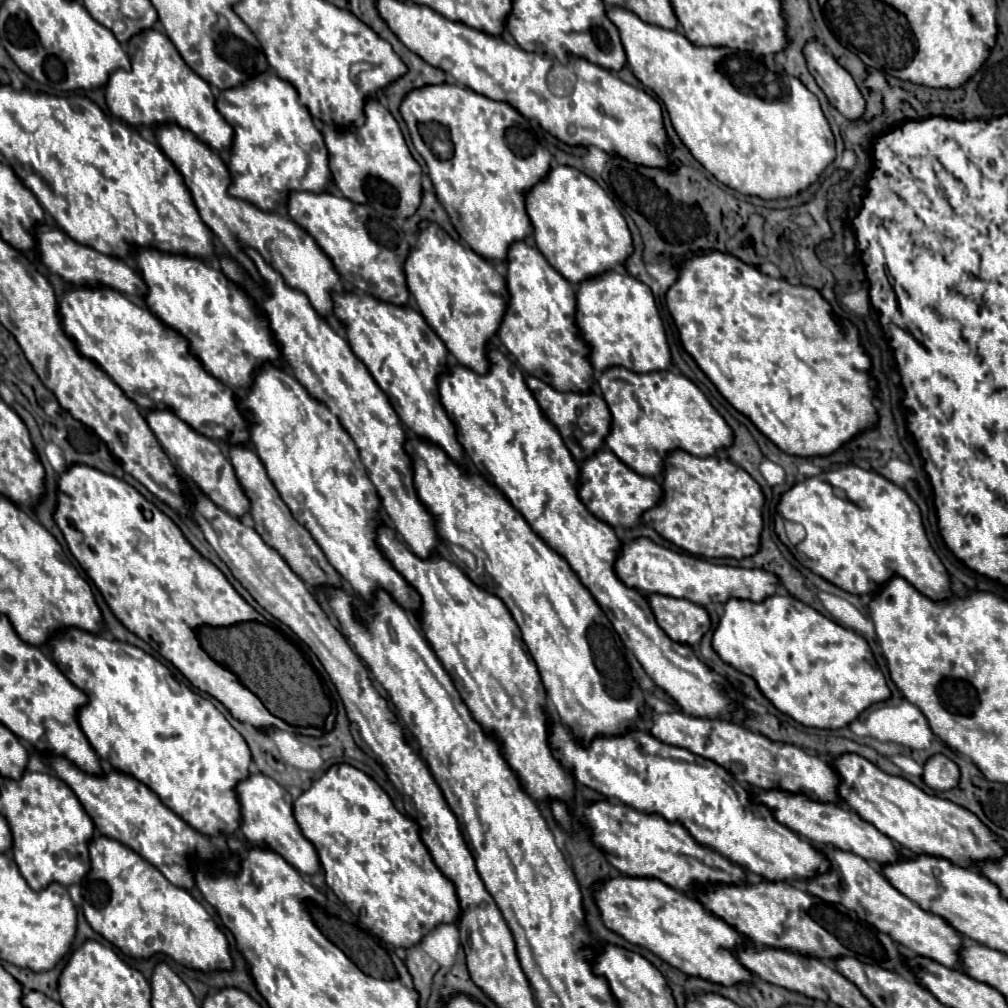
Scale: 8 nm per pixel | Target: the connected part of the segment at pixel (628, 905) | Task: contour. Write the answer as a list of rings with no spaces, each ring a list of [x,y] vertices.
[[[636,877],[608,879],[596,885],[594,893],[602,921],[610,931],[622,935],[634,945],[650,949],[682,973],[712,983],[740,983],[740,979],[752,975],[736,959],[736,947],[742,947],[748,939],[732,925],[724,923],[724,919],[712,919],[712,915],[704,911],[704,905],[696,903],[692,895],[676,891],[658,879]]]

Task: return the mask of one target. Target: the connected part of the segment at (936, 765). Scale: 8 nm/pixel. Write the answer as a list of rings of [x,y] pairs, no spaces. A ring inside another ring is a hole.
[[[934,755],[924,765],[924,783],[934,791],[950,791],[960,781],[960,771],[954,761],[944,755]]]

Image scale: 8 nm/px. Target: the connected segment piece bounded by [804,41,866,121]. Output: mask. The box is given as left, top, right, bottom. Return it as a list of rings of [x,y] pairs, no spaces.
[[[810,41],[804,49],[808,59],[808,69],[814,75],[820,89],[826,93],[828,101],[844,115],[846,119],[860,119],[866,109],[866,101],[856,87],[852,75],[836,63],[836,59],[826,53],[818,41]]]

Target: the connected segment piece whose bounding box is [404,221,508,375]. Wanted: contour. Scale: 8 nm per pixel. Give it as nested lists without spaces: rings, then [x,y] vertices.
[[[420,223],[420,235],[418,235],[418,247],[414,247],[406,259],[404,265],[408,289],[426,319],[426,323],[436,331],[436,335],[444,341],[450,355],[456,359],[458,365],[468,367],[476,373],[488,373],[490,359],[488,359],[488,343],[496,337],[496,327],[500,327],[500,315],[504,315],[504,277],[498,273],[498,269],[476,255],[470,247],[464,247],[462,243],[448,239],[448,235],[440,237],[440,229],[434,223]]]

